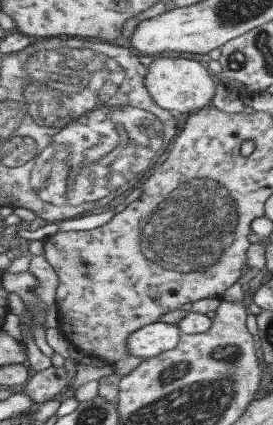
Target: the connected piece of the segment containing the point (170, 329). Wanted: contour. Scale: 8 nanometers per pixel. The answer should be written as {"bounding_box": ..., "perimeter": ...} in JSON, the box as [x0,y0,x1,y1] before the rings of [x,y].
{"bounding_box":[128,322,179,359],"perimeter":[[[154,322],[133,331],[128,337],[128,356],[148,359],[169,351],[179,340],[179,327],[176,324]]]}

